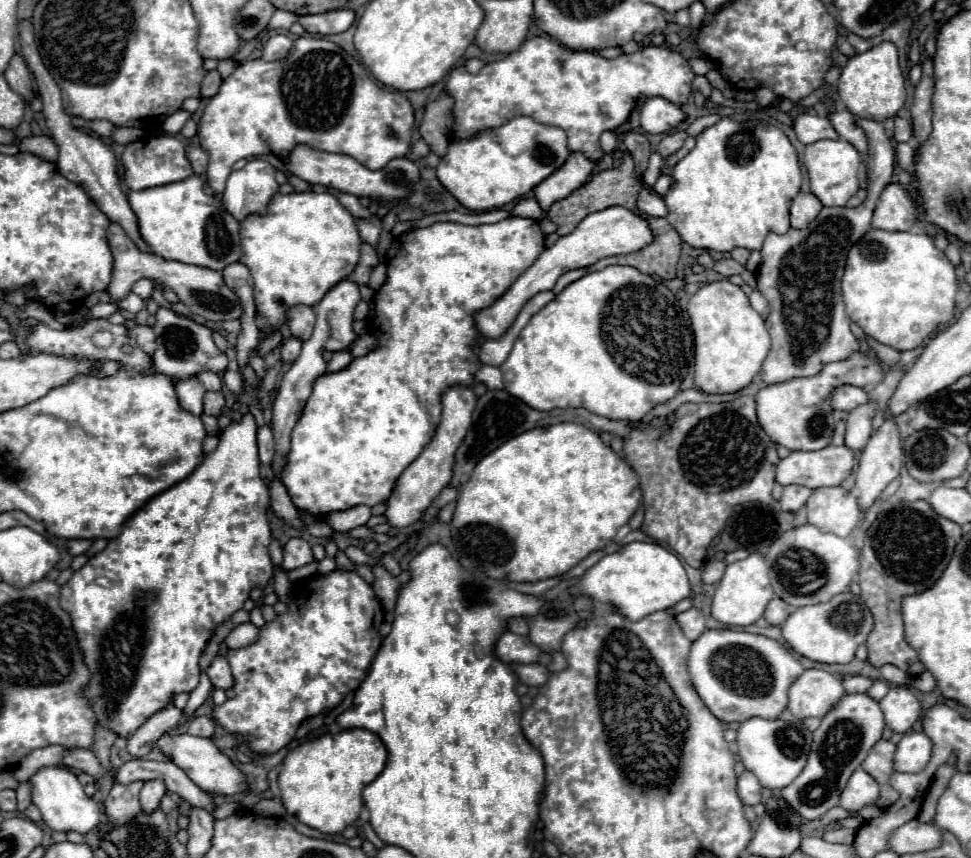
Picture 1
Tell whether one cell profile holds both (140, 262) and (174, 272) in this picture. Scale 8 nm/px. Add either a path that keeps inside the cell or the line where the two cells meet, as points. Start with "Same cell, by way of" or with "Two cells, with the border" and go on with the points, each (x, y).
Same cell, by way of (157, 266)

